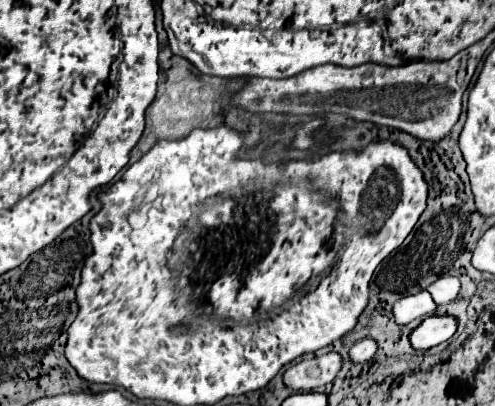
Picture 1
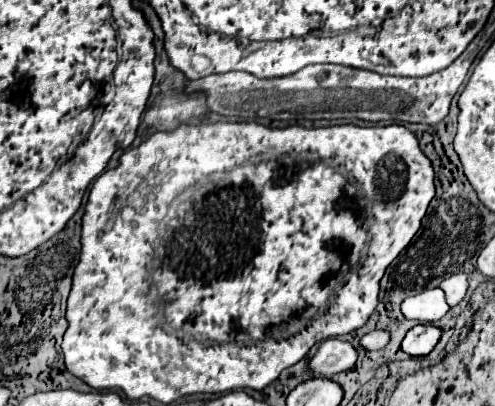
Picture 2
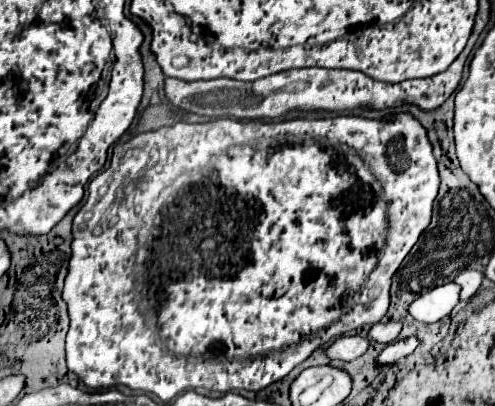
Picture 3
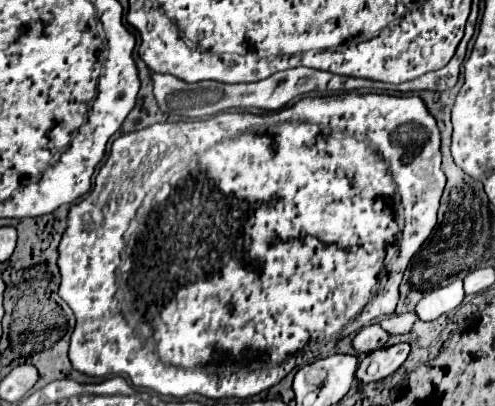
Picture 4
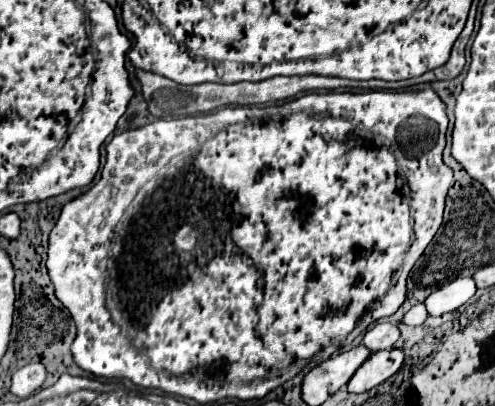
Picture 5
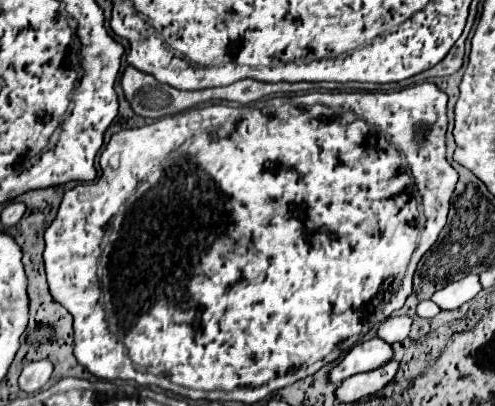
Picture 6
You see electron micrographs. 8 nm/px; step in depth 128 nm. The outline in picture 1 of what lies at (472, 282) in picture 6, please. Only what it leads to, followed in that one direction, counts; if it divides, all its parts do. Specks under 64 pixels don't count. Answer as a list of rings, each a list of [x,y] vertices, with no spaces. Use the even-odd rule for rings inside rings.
[[[426,290],[412,294],[412,296],[406,296],[406,298],[400,298],[392,308],[394,320],[400,326],[406,326],[416,318],[424,318],[424,316],[430,316],[434,312],[436,312],[436,302],[432,300],[430,292],[426,292]]]

